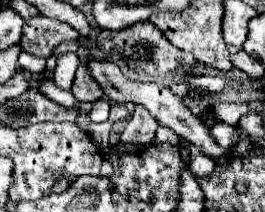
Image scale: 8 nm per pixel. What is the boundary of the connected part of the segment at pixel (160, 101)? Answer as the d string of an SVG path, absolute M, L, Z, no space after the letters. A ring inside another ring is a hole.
M89 61L89 69L91 69L93 77L101 83L105 95L107 95L113 103L129 103L129 101L131 101L131 103L137 103L137 105L147 107L147 109L151 111L151 115L159 121L159 125L169 127L169 129L173 129L179 137L191 141L193 145L199 145L203 151L207 151L207 153L213 157L215 163L219 163L219 165L225 163L227 151L221 149L221 147L215 143L215 139L209 135L209 127L205 127L205 123L203 123L199 117L195 117L195 115L187 109L187 105L185 105L185 101L183 101L185 87L163 87L163 85L159 85L159 83L131 81L131 79L127 79L127 77L121 73L121 69L117 67L117 63L113 63L113 61Z

